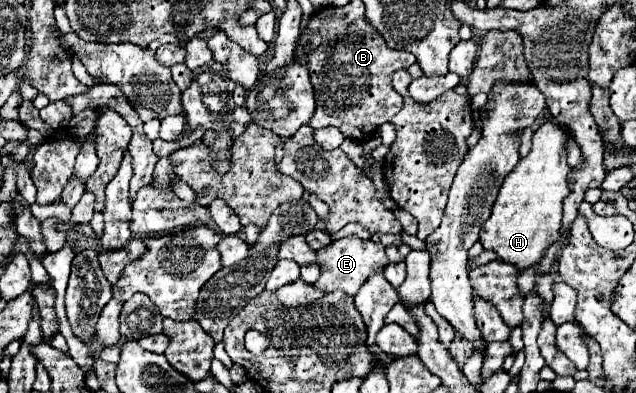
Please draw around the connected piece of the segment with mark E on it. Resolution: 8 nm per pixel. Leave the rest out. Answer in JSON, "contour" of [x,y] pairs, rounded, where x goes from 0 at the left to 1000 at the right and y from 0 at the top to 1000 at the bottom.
{"contour":[[[546,601],[546,606],[527,611],[520,626],[502,636],[498,646],[502,646],[502,667],[505,667],[505,707],[495,718],[495,733],[508,738],[508,743],[524,743],[524,738],[536,733],[549,753],[558,753],[564,743],[564,733],[577,718],[577,707],[590,692],[602,692],[612,667],[612,656],[605,646],[605,626],[599,616],[568,611],[561,601]]]}

